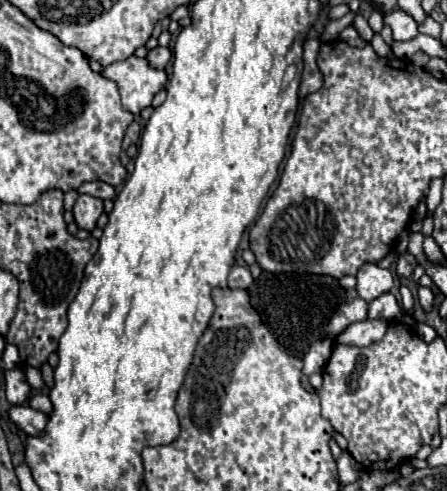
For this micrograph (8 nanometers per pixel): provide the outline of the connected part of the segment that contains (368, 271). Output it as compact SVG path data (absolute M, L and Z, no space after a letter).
M364 264L358 274L356 274L356 290L358 296L364 298L366 302L378 298L380 294L388 292L394 284L392 274L386 268L380 268L376 264Z

